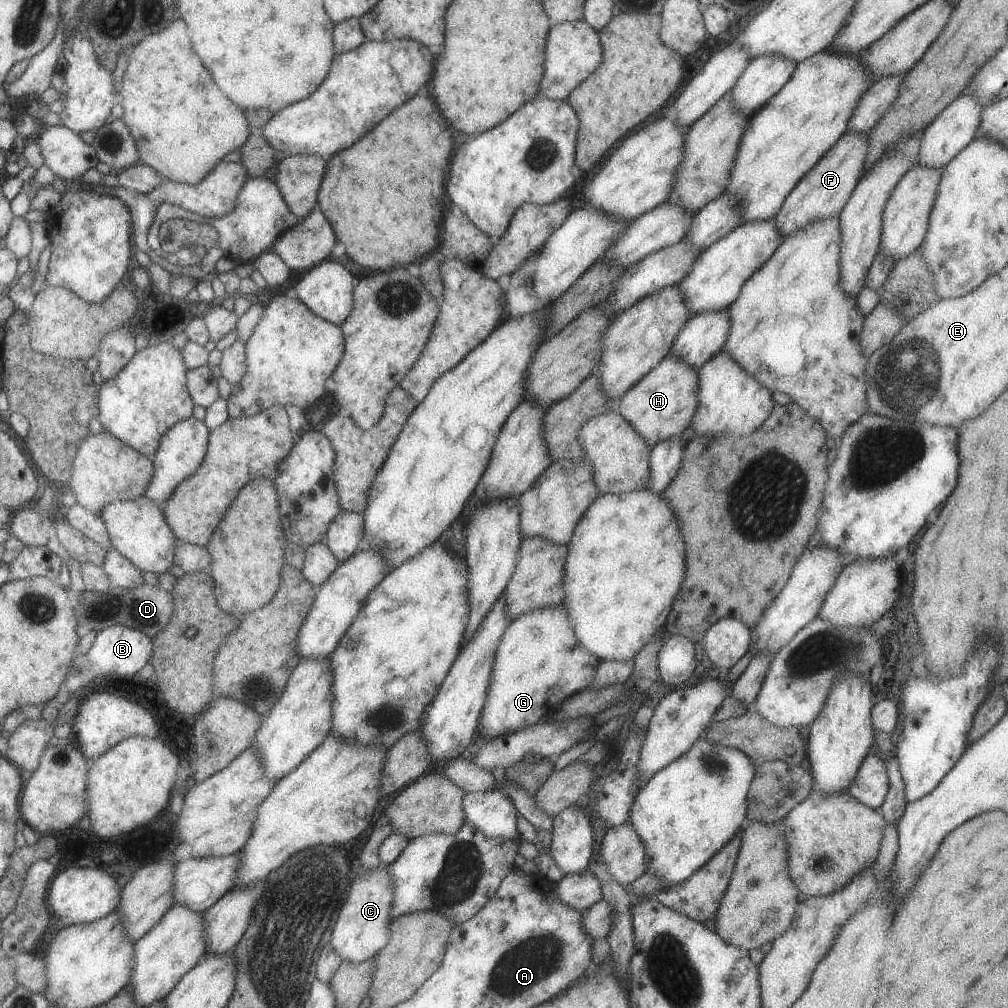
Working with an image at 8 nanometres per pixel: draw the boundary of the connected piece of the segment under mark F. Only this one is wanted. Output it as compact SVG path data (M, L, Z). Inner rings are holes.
M847 131L832 148L814 165L787 194L782 208L776 216L783 240L816 219L839 216L858 181L865 173L866 159L869 158L869 136L858 131Z

